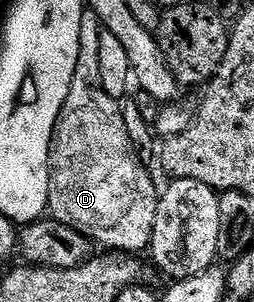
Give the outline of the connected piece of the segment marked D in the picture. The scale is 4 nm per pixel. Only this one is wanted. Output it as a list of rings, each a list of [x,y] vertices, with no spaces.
[[[96,19],[81,21],[81,49],[75,66],[75,78],[65,99],[57,124],[53,127],[51,155],[49,158],[49,207],[52,219],[63,222],[84,236],[94,245],[106,244],[106,249],[121,254],[141,254],[150,247],[153,239],[153,219],[157,213],[158,189],[153,189],[153,180],[141,165],[138,149],[134,148],[127,134],[122,105],[101,89],[99,74],[99,42],[103,29]]]

